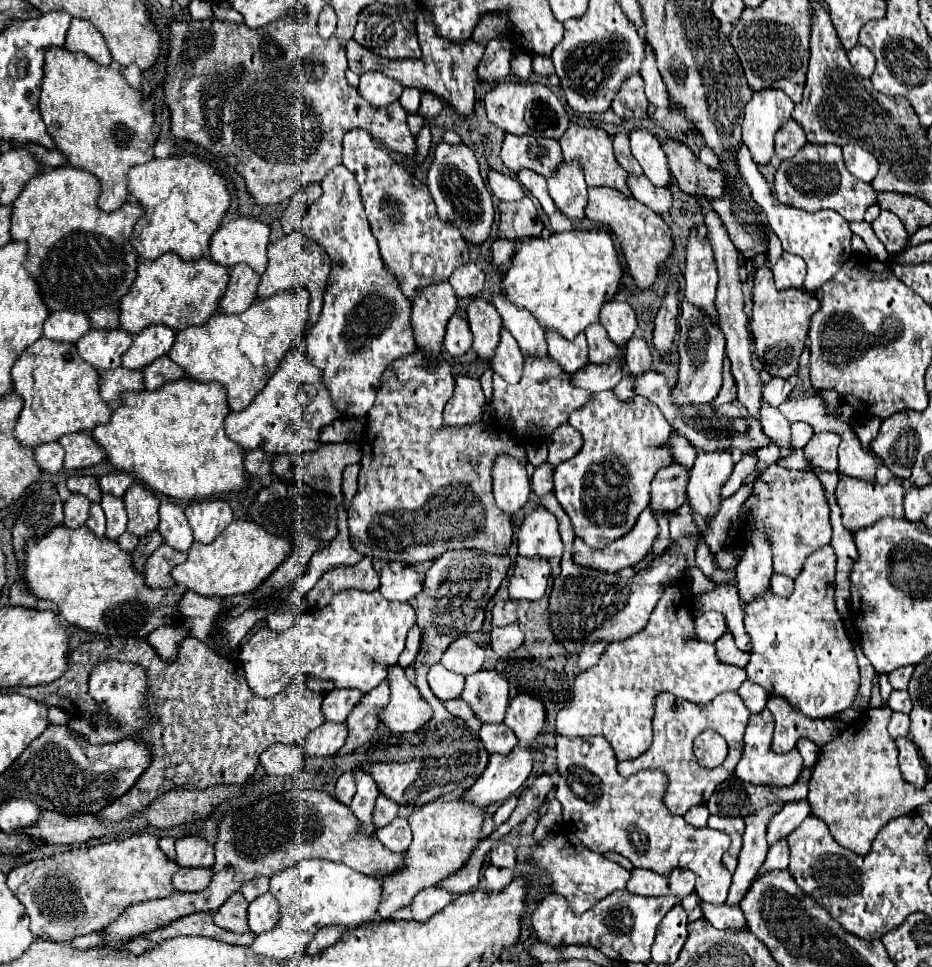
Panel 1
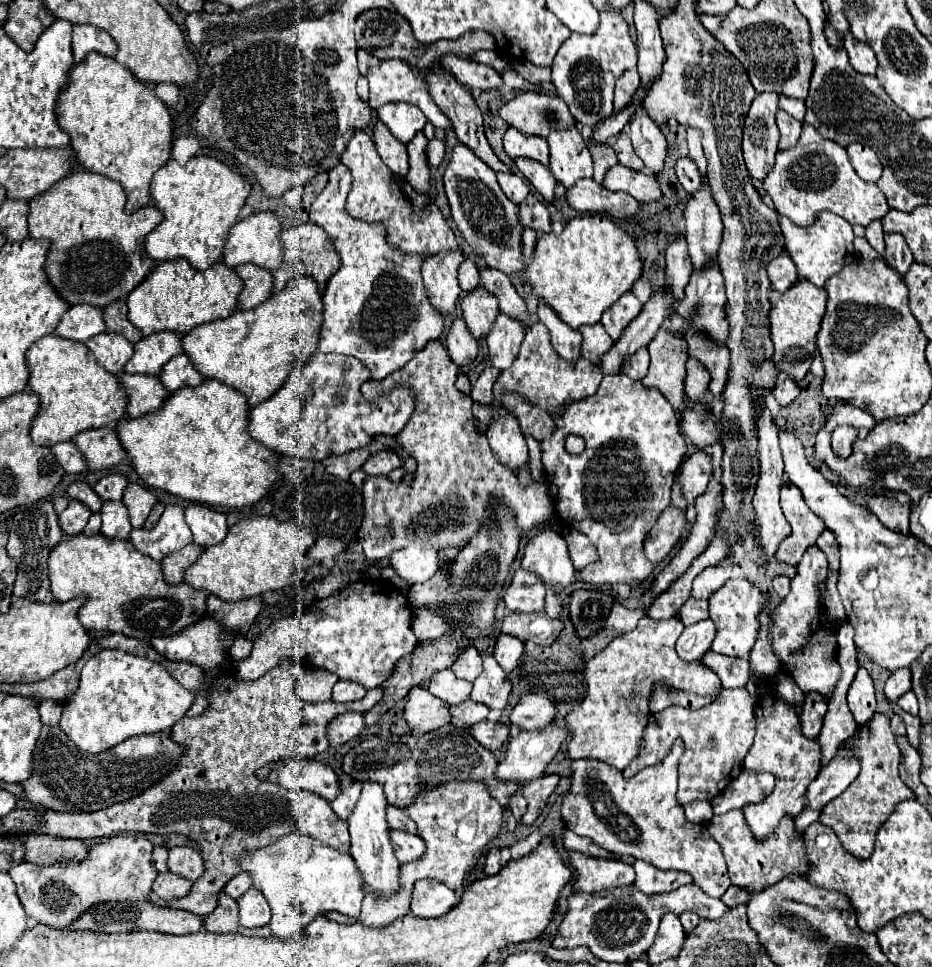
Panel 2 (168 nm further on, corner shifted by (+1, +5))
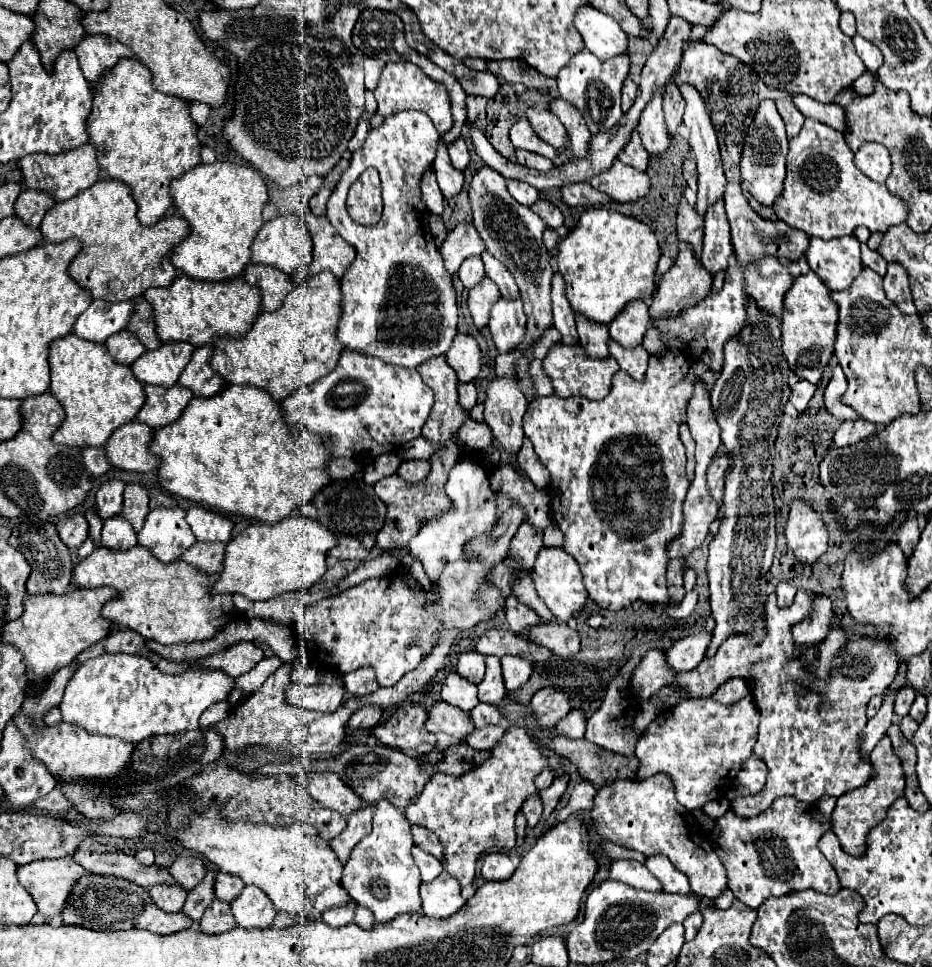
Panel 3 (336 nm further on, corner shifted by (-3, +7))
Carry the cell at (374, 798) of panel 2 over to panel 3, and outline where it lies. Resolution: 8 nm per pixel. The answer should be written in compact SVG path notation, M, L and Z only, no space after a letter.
M379 801L373 815L373 831L353 851L351 859L343 869L343 887L357 905L373 911L375 921L385 923L401 913L419 913L421 897L419 867L411 859L413 847L411 825L407 825L403 813L389 801Z

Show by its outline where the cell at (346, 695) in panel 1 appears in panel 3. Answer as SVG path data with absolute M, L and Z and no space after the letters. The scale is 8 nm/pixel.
M361 667L353 673L347 673L345 675L345 687L355 697L363 697L363 695L369 695L375 689L379 689L379 685L375 681L375 671L371 671L369 667Z

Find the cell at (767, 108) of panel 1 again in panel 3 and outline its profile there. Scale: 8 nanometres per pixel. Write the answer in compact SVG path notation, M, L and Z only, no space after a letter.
M771 99L761 101L759 111L753 117L753 125L747 129L747 137L743 141L743 153L741 153L741 181L747 183L745 189L767 207L773 207L773 203L783 195L783 177L785 177L785 161L787 161L787 135L783 119Z

